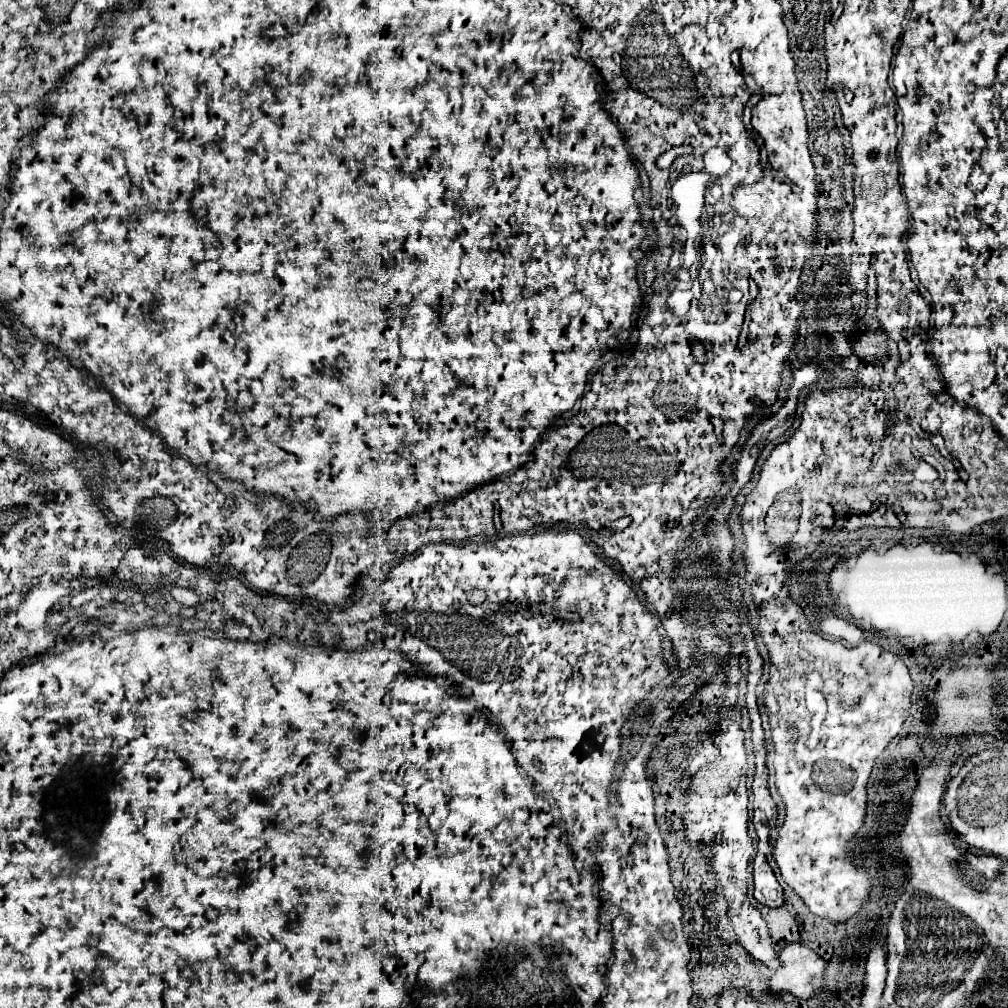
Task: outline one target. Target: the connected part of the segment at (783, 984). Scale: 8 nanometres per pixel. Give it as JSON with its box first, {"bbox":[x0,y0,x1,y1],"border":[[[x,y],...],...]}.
{"bbox":[770,943,826,999],"border":[[[790,943],[780,951],[782,967],[770,979],[772,993],[792,993],[798,999],[810,999],[824,987],[826,961],[812,949]]]}

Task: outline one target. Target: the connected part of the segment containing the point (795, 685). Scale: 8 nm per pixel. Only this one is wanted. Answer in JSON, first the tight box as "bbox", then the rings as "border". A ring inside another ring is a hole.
{"bbox":[763,637,914,923],"border":[[[822,637],[820,639],[820,649],[818,649],[818,663],[776,663],[770,661],[769,665],[769,678],[764,685],[764,705],[768,711],[765,711],[769,721],[763,723],[763,727],[769,727],[765,730],[765,748],[766,753],[766,766],[773,769],[775,773],[775,787],[778,787],[778,793],[782,795],[784,803],[786,803],[786,821],[778,833],[776,845],[774,845],[774,861],[780,869],[782,879],[802,897],[802,901],[808,905],[808,909],[824,919],[830,919],[832,923],[846,923],[848,919],[852,919],[862,905],[868,901],[870,889],[872,889],[872,881],[866,873],[864,867],[858,867],[846,853],[848,853],[848,841],[852,841],[858,833],[858,829],[864,825],[864,817],[866,817],[866,785],[870,779],[870,771],[874,767],[876,757],[888,747],[888,743],[900,733],[904,719],[910,713],[910,705],[912,705],[912,689],[914,689],[914,681],[908,673],[908,667],[904,665],[904,661],[894,655],[884,651],[880,645],[876,643],[862,643],[854,649],[846,649],[844,645],[836,643],[836,641],[826,641]]]}

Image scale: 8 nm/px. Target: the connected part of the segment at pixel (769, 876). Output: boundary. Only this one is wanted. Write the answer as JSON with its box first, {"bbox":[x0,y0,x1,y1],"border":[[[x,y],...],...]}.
{"bbox":[753,852,784,908],"border":[[[760,852],[757,853],[753,860],[753,882],[756,901],[771,908],[782,907],[782,903],[784,903],[783,888],[774,877],[766,855]]]}

